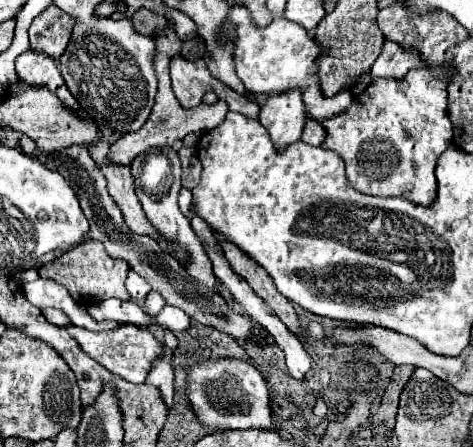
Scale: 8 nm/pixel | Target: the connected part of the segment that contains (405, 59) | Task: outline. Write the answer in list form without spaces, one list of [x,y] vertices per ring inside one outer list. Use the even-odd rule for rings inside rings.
[[[385,40],[381,56],[375,60],[369,76],[371,76],[371,82],[375,82],[379,78],[403,80],[409,70],[423,68],[423,66],[425,66],[425,60],[421,58],[421,54],[415,48],[409,50],[393,40]]]

